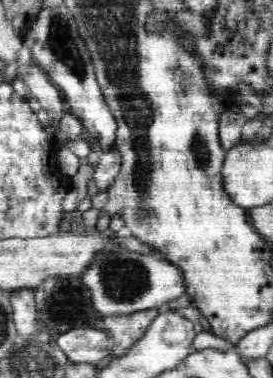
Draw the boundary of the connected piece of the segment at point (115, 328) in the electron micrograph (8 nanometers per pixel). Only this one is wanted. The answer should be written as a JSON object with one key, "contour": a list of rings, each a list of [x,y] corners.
{"contour":[[[157,308],[122,316],[104,316],[109,333],[109,352],[113,358],[124,356],[144,336],[150,323],[158,316]]]}

